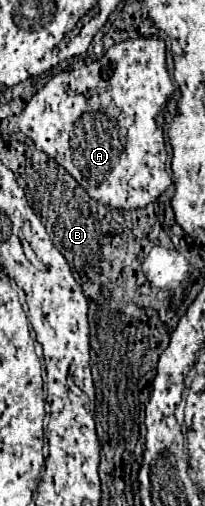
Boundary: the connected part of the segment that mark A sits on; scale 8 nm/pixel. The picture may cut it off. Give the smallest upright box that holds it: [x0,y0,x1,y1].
[20,36,174,210]

